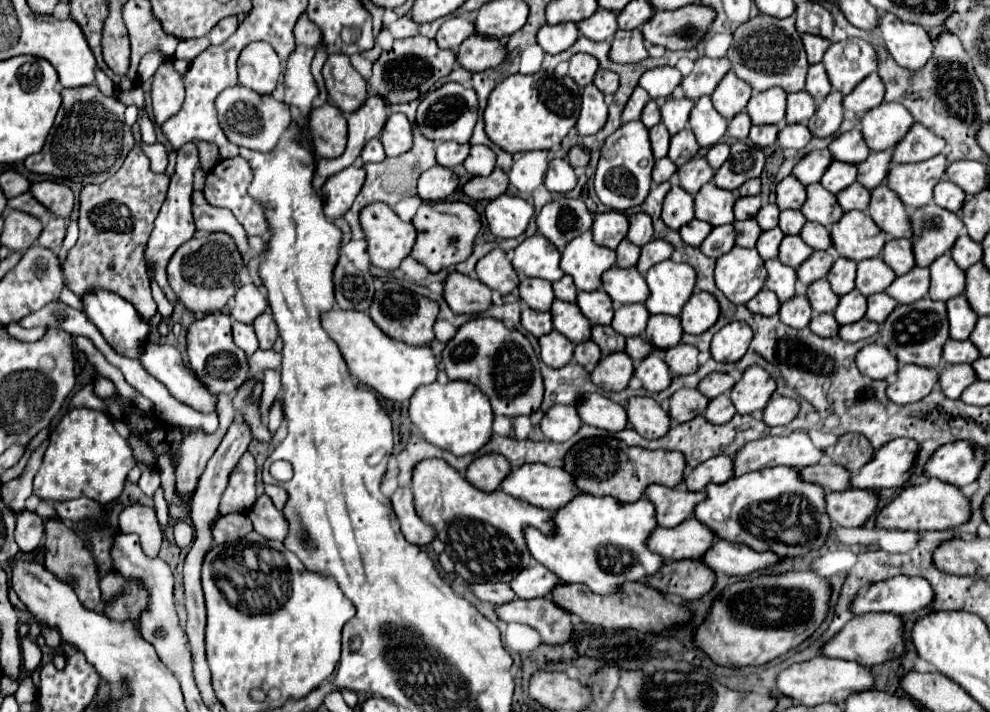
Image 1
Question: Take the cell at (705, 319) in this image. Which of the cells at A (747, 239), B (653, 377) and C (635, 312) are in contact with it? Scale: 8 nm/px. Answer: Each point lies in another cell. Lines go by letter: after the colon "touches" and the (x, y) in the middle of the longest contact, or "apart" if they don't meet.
A: apart
B: apart
C: apart

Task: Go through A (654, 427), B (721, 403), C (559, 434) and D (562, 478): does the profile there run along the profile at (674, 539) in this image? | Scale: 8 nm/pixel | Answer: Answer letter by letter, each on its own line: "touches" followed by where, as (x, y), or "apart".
A: apart
B: apart
C: apart
D: apart

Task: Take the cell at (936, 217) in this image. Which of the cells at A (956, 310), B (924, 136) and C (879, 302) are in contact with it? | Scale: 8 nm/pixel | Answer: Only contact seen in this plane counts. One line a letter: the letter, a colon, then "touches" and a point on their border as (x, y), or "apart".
A: apart
B: apart
C: apart

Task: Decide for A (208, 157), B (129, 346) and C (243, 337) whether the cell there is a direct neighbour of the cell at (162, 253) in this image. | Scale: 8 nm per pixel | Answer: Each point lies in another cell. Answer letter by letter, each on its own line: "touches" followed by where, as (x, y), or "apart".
A: touches (197, 153)
B: apart
C: apart

